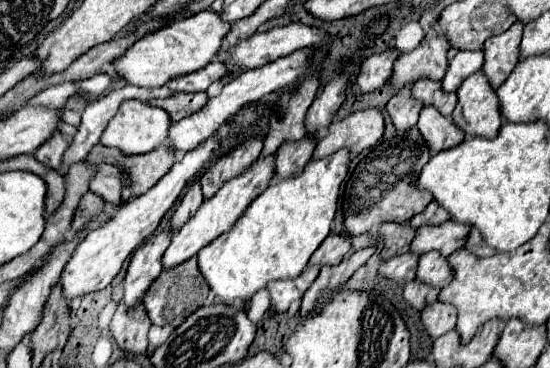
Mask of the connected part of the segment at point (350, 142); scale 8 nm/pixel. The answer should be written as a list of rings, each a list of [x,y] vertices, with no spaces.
[[[377,109],[357,111],[357,113],[349,115],[349,117],[345,117],[343,121],[331,123],[327,135],[317,141],[317,149],[313,151],[313,157],[311,157],[311,159],[313,159],[313,161],[325,159],[325,157],[333,155],[337,149],[345,149],[345,147],[349,149],[351,157],[357,157],[361,151],[373,147],[381,137],[383,137],[383,115],[381,115],[381,111],[377,111]]]

